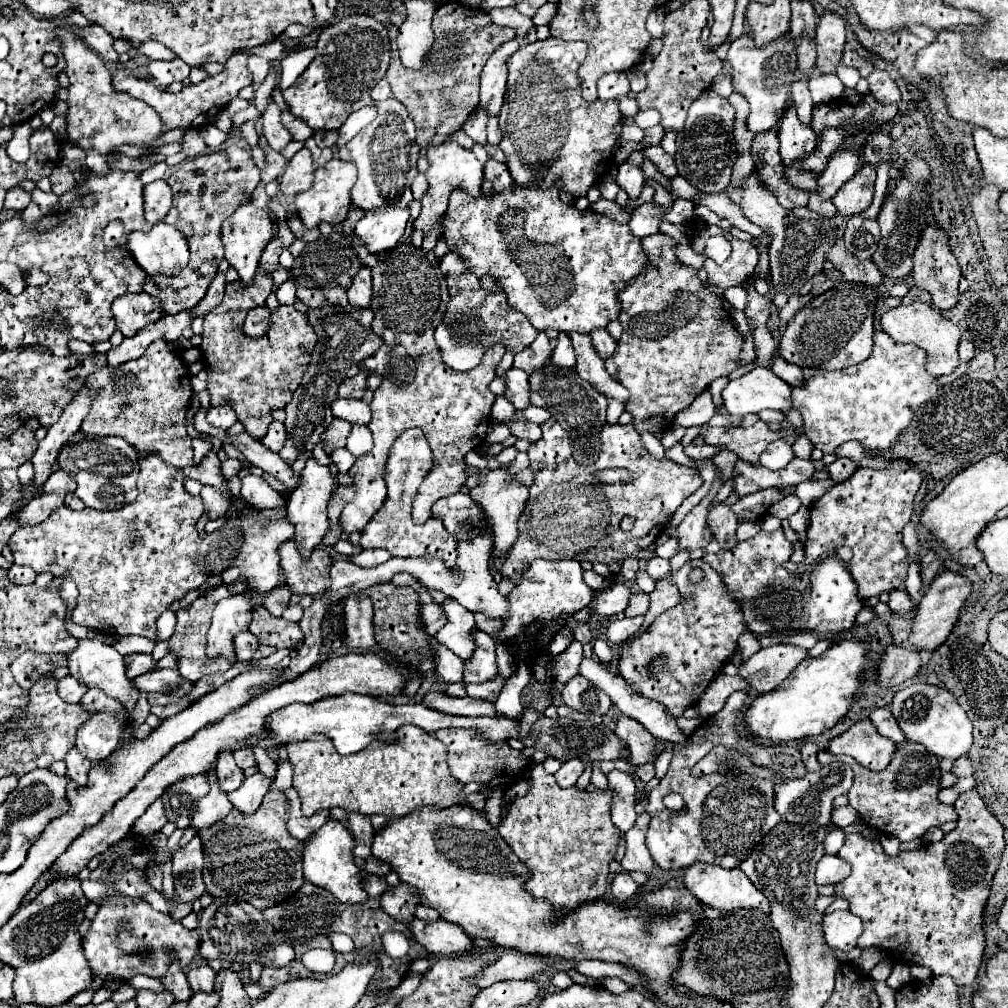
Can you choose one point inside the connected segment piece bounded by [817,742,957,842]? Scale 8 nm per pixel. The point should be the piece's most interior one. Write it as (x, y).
(901, 800)

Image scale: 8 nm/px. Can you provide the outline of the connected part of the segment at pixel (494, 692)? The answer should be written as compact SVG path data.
M497 678L493 682L483 682L483 684L467 684L467 694L471 698L483 698L489 702L495 702L499 692L503 688L503 678Z

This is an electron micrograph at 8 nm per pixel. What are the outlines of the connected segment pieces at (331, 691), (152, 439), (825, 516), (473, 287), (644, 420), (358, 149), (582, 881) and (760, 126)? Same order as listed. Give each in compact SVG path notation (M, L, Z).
M345 654L345 656L337 656L331 660L325 660L317 666L313 666L311 670L307 670L305 674L297 676L291 682L273 686L265 692L261 692L259 696L251 698L247 704L243 704L241 708L233 710L231 714L225 714L221 720L213 722L211 726L205 726L199 730L199 734L195 734L195 738L189 738L189 742L181 742L181 746L175 746L165 758L161 758L161 762L157 762L157 766L153 766L149 770L149 774L145 774L145 778L141 782L137 782L137 786L125 796L121 798L121 802L117 802L117 806L113 806L113 810L109 814L105 814L105 818L101 818L101 822L93 828L87 828L85 832L81 832L71 844L69 848L53 862L53 866L49 868L51 872L51 880L57 878L71 878L77 876L91 858L107 852L113 844L121 842L133 828L135 820L151 806L151 802L155 802L171 784L179 782L181 778L187 776L197 776L197 774L207 774L209 770L215 768L217 764L217 756L225 750L235 752L239 748L247 748L247 746L255 746L259 740L269 736L267 730L267 718L269 714L273 714L275 710L281 710L293 702L317 702L329 696L341 696L345 692L357 692L357 694L367 694L367 696L375 696L375 698L385 698L385 696L397 696L401 694L405 680L403 676L385 660L381 660L377 654Z
M165 340L153 342L141 358L125 362L125 366L117 366L113 370L105 366L97 370L85 384L101 390L101 394L97 394L97 402L93 402L81 424L85 434L119 436L141 454L157 452L165 458L165 462L177 468L193 464L193 446L183 424L193 396L191 378L187 366L183 366L183 360L167 348Z
M905 458L891 460L883 470L857 468L849 480L835 484L811 506L803 564L817 562L837 546L849 546L853 550L849 568L859 586L861 600L905 588L909 562L907 550L901 542L901 532L913 514L913 498L921 488L921 482L923 474Z
M449 252L441 260L441 272L447 278L449 286L449 304L443 322L435 328L435 342L441 350L443 362L453 368L453 370L471 370L475 368L483 354L493 346L493 344L503 344L507 350L513 354L525 350L535 338L537 338L537 328L517 310L513 310L507 304L507 298L503 292L487 292L483 290L479 278L465 270L461 256L457 252Z
M651 234L641 240L641 246L647 254L647 264L643 270L619 292L621 302L621 314L619 322L623 326L621 342L617 344L617 352L605 360L605 368L621 382L629 392L631 400L625 408L633 414L633 426L639 432L649 430L651 426L663 426L665 422L671 422L677 412L691 406L691 402L719 376L727 376L735 368L739 368L733 358L739 356L743 346L743 336L735 330L729 312L721 306L719 296L709 292L701 278L697 276L697 270L691 266L685 266L675 256L677 242L663 234Z
M395 98L377 102L377 108L377 118L367 128L363 128L347 146L339 150L341 160L351 160L357 164L359 178L351 190L353 206L367 212L385 210L395 204L407 208L413 202L409 186L417 176L417 160L421 152L415 144L415 124L409 118L407 108Z
M542 763L533 768L529 782L531 782L529 792L523 798L517 798L511 802L507 818L503 818L499 824L501 838L511 846L511 850L521 858L521 862L527 864L529 870L533 872L531 880L527 882L527 890L535 898L545 898L553 902L559 914L567 914L569 910L577 908L583 902L603 898L607 890L609 864L615 858L619 834L621 834L611 822L611 794L607 790L593 790L593 792L577 790L575 786L561 788L555 782L555 776L545 772Z
M743 34L739 40L731 44L727 60L731 64L733 90L739 92L749 102L747 130L751 134L761 134L771 130L783 116L785 98L789 94L789 86L797 70L795 42L789 36L785 36L781 38L781 42L773 42L773 46L759 50L757 46L753 46L753 38L749 38L749 34Z

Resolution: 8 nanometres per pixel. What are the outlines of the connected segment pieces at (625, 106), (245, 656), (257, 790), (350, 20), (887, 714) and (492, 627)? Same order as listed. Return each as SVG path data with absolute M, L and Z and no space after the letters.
M623 98L623 100L619 102L619 110L621 110L621 114L623 114L623 120L625 120L625 118L635 118L637 112L639 112L639 104L637 104L633 98Z
M241 632L241 634L237 634L235 652L237 652L237 658L239 658L239 660L251 660L253 654L257 652L257 648L259 648L259 640L257 640L251 632Z
M255 772L253 776L247 776L241 784L241 788L237 788L235 792L229 792L229 800L231 804L241 810L243 814L253 814L257 812L257 806L261 806L265 794L269 792L269 784L271 780L267 776L263 776L261 772Z
M367 14L347 16L321 30L315 50L317 58L295 84L283 90L283 98L289 112L313 130L339 130L351 112L373 104L371 88L389 68L391 48L387 28Z
M875 708L869 718L871 718L871 722L875 724L875 728L877 728L877 732L881 736L893 740L895 744L905 742L905 736L901 734L901 730L899 730L899 726L897 726L891 710L887 710L887 708Z
M473 612L475 614L475 622L477 622L477 628L483 630L483 632L489 632L491 636L497 634L497 630L501 630L501 624L497 618L491 618L491 616L485 616L481 612Z

